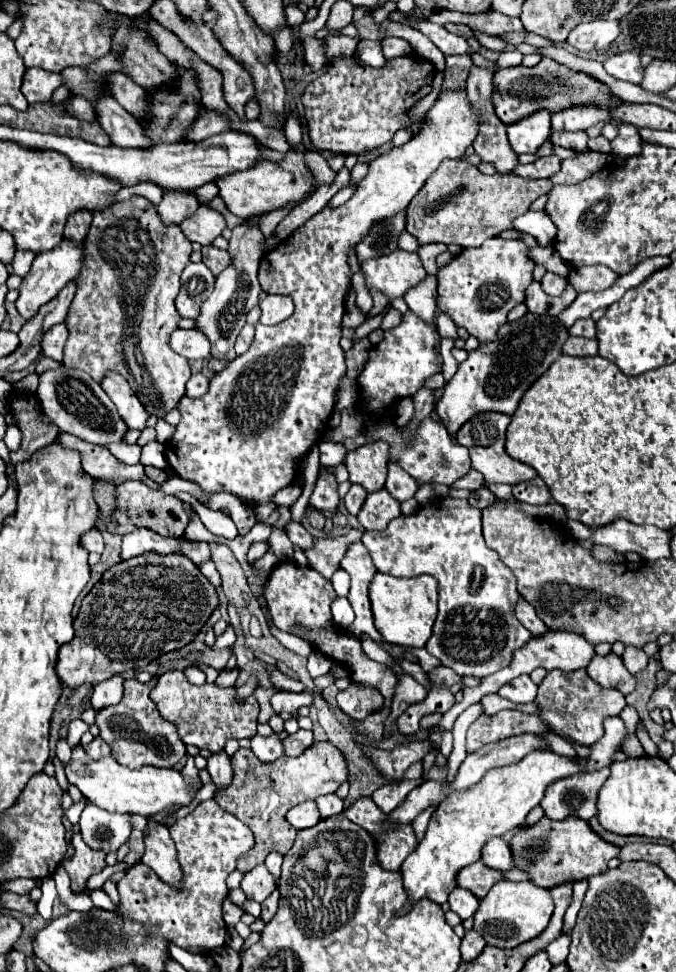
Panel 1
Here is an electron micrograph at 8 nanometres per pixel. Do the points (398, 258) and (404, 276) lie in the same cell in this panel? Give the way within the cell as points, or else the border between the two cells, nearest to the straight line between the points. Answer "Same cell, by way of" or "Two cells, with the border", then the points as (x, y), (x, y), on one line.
Same cell, by way of (406, 266)

